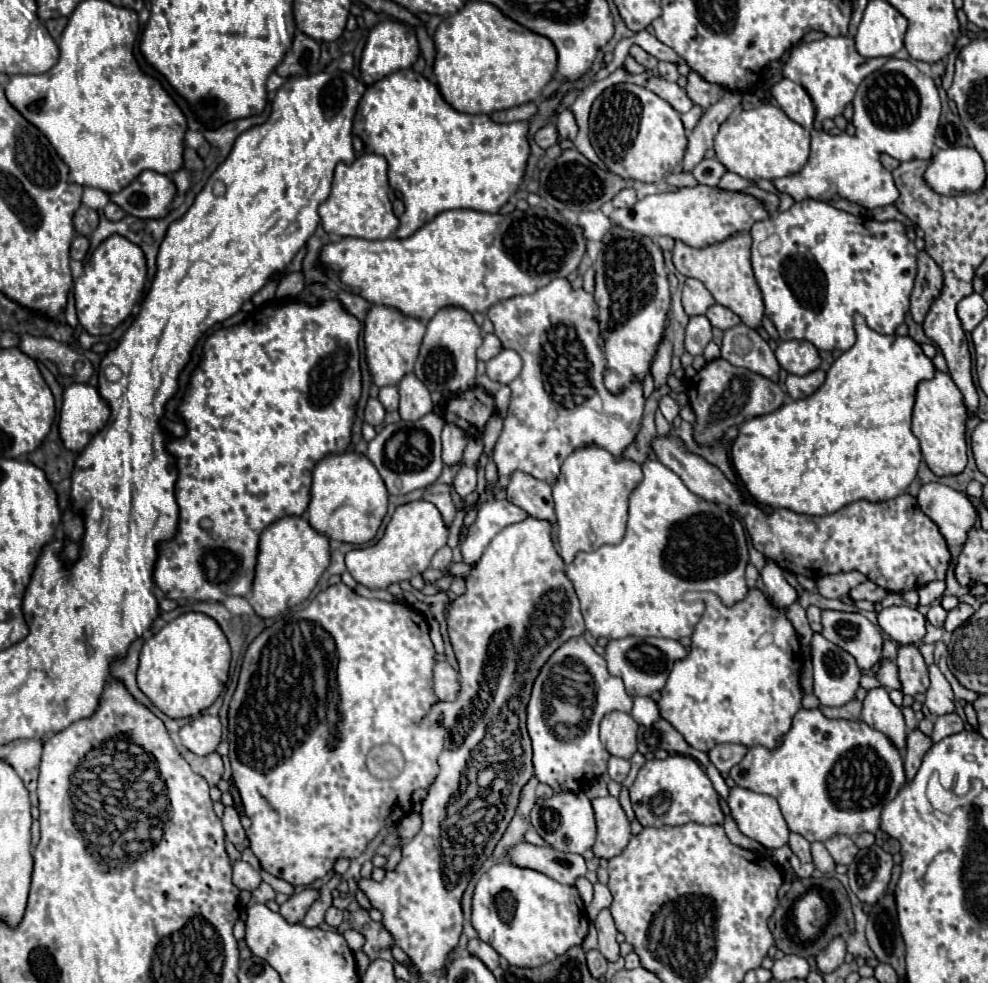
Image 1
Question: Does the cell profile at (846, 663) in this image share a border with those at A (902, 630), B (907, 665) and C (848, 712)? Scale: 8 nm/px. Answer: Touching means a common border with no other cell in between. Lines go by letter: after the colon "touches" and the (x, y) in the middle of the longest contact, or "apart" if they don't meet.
A: apart
B: apart
C: touches (838, 706)

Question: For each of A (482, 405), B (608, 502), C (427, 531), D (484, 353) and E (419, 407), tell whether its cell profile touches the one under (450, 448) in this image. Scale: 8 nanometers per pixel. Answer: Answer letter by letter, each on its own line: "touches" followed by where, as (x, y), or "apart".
A: touches (458, 426)
B: apart
C: apart
D: apart
E: apart

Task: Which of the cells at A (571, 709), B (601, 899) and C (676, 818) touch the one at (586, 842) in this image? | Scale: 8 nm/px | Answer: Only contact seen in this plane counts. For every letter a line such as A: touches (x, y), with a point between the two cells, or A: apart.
A: touches (569, 791)
B: apart
C: apart

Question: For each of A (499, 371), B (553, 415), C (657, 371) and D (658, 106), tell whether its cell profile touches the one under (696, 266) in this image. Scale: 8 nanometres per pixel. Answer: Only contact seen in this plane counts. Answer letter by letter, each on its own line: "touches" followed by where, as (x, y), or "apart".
A: apart
B: apart
C: apart
D: apart

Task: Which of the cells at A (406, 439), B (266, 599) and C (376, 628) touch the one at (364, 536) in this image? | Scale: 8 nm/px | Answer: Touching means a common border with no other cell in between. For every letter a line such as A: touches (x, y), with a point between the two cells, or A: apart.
A: touches (378, 473)
B: touches (316, 530)
C: apart

